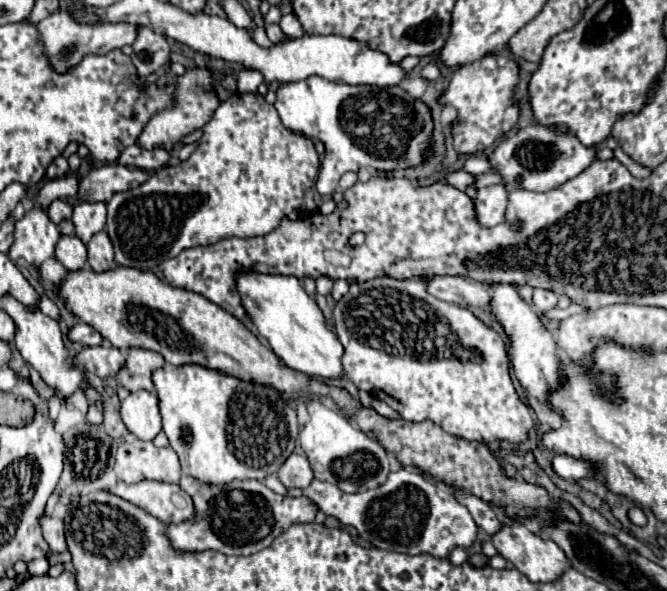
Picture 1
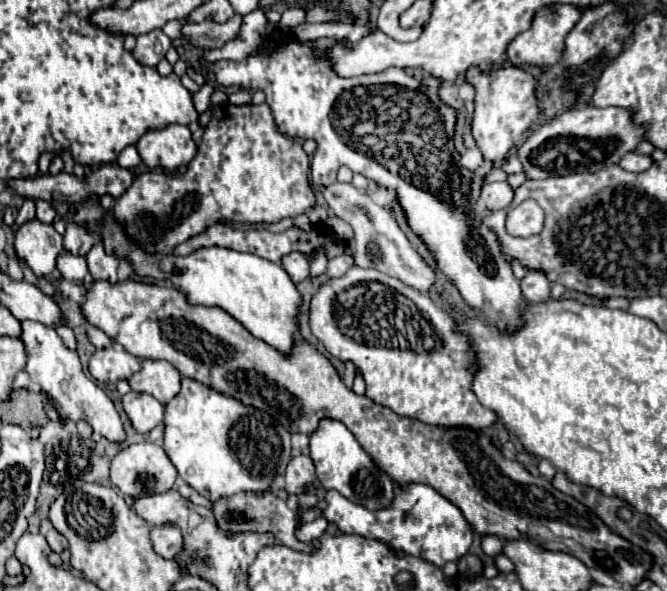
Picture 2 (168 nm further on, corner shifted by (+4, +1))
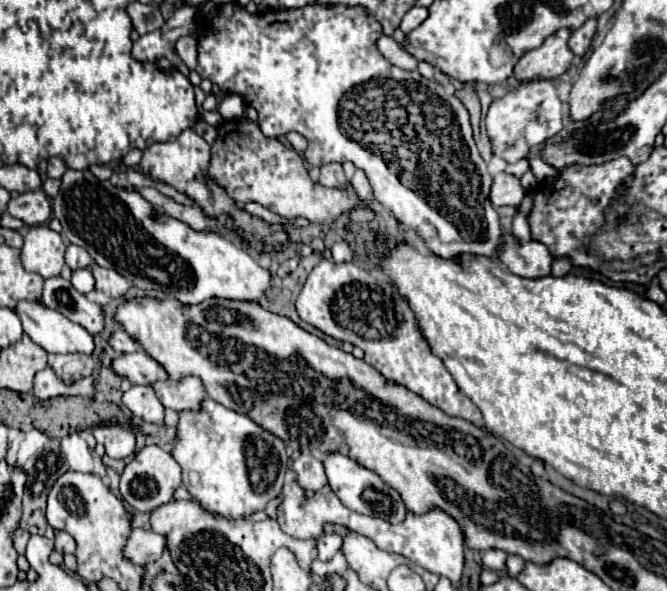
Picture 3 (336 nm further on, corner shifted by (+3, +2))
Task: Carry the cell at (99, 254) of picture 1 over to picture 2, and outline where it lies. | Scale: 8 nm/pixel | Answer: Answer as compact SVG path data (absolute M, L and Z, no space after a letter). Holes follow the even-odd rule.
M96 241L96 245L86 255L86 261L88 261L90 275L94 279L104 279L104 281L110 281L110 283L118 281L118 277L116 277L118 259L116 259L116 255L108 255L104 251L104 243Z

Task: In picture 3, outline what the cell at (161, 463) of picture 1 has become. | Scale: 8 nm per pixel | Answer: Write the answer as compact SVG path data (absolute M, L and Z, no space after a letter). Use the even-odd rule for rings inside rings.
M145 446L135 458L125 466L121 474L121 496L123 500L137 512L153 512L157 506L163 506L173 498L173 492L181 484L181 466L177 466L175 458L161 450L159 446Z

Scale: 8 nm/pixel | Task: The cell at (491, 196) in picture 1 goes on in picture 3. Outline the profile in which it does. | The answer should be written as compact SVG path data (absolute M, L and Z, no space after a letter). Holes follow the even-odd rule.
M499 172L493 178L493 186L491 186L491 202L495 208L499 206L519 206L521 200L525 196L525 190L519 182L517 176L507 174L507 172Z

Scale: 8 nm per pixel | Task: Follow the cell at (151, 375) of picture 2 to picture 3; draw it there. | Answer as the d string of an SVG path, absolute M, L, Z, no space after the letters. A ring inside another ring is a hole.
M195 376L183 378L183 380L167 380L153 384L161 404L165 408L171 408L175 412L183 410L199 410L201 402L205 400L205 386L201 386L201 380Z

